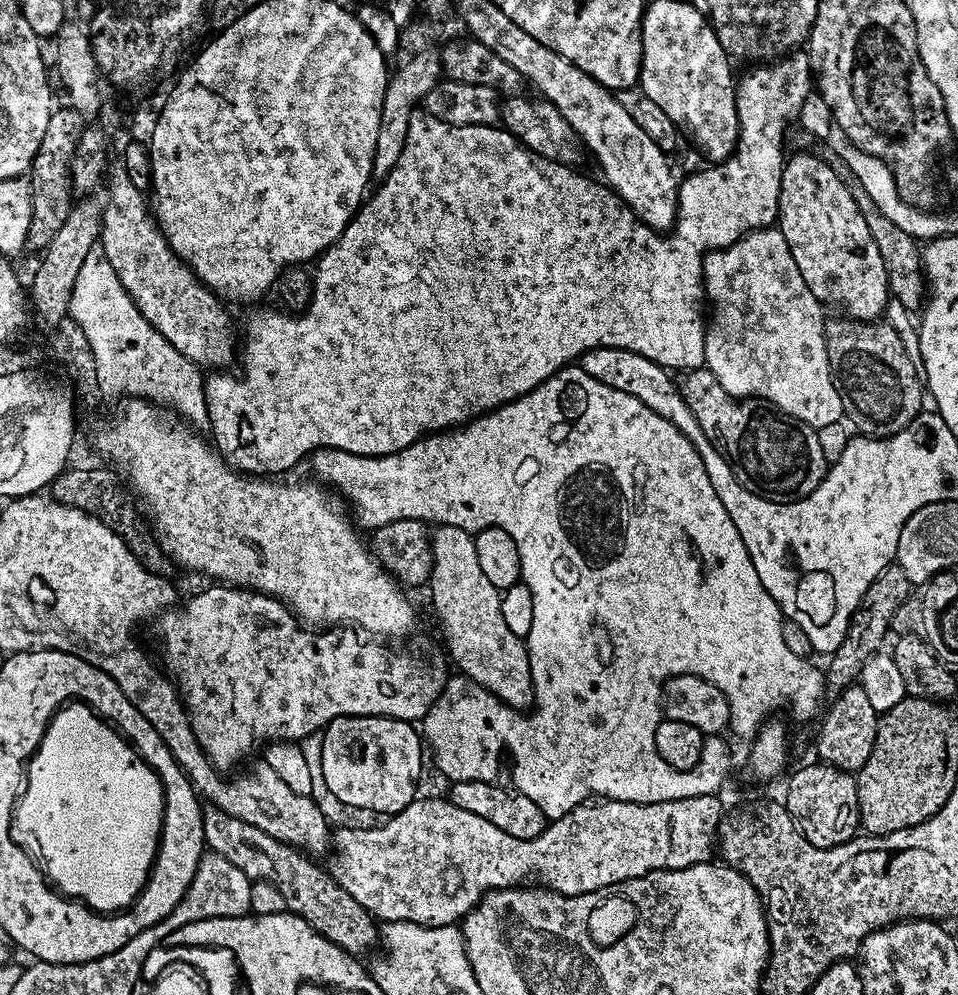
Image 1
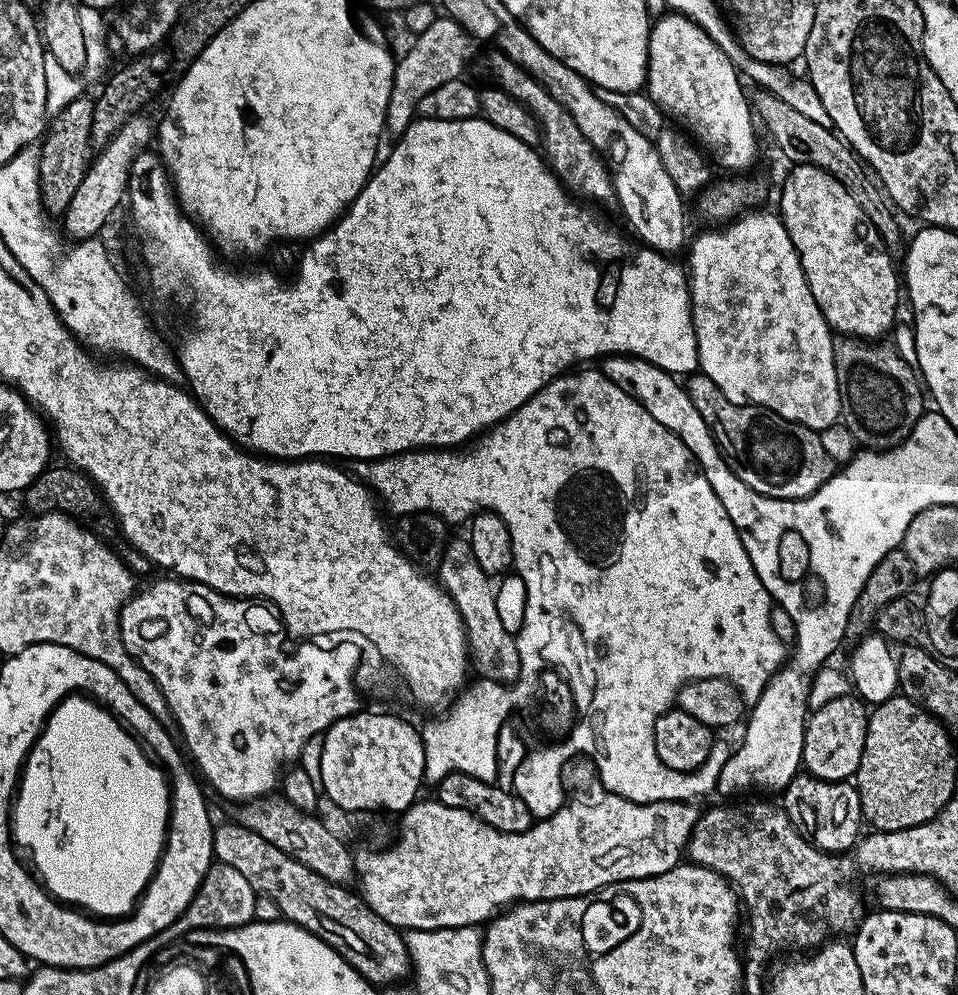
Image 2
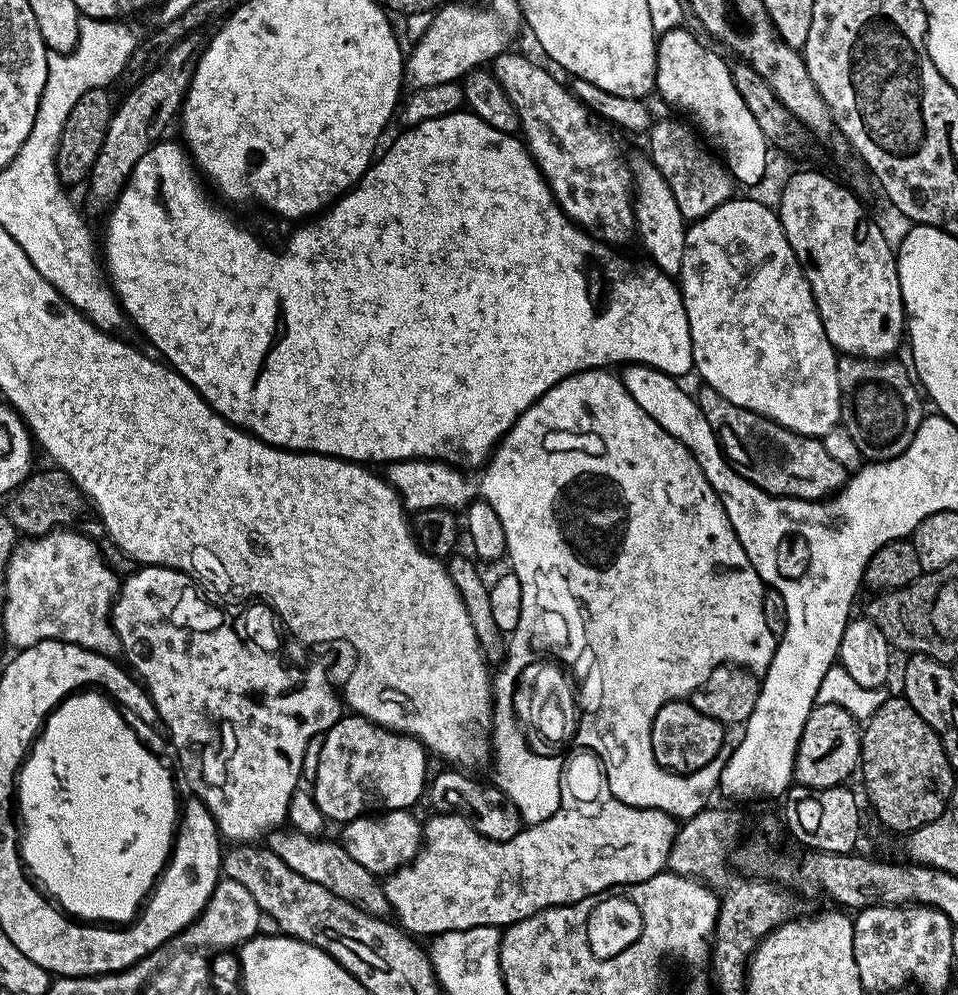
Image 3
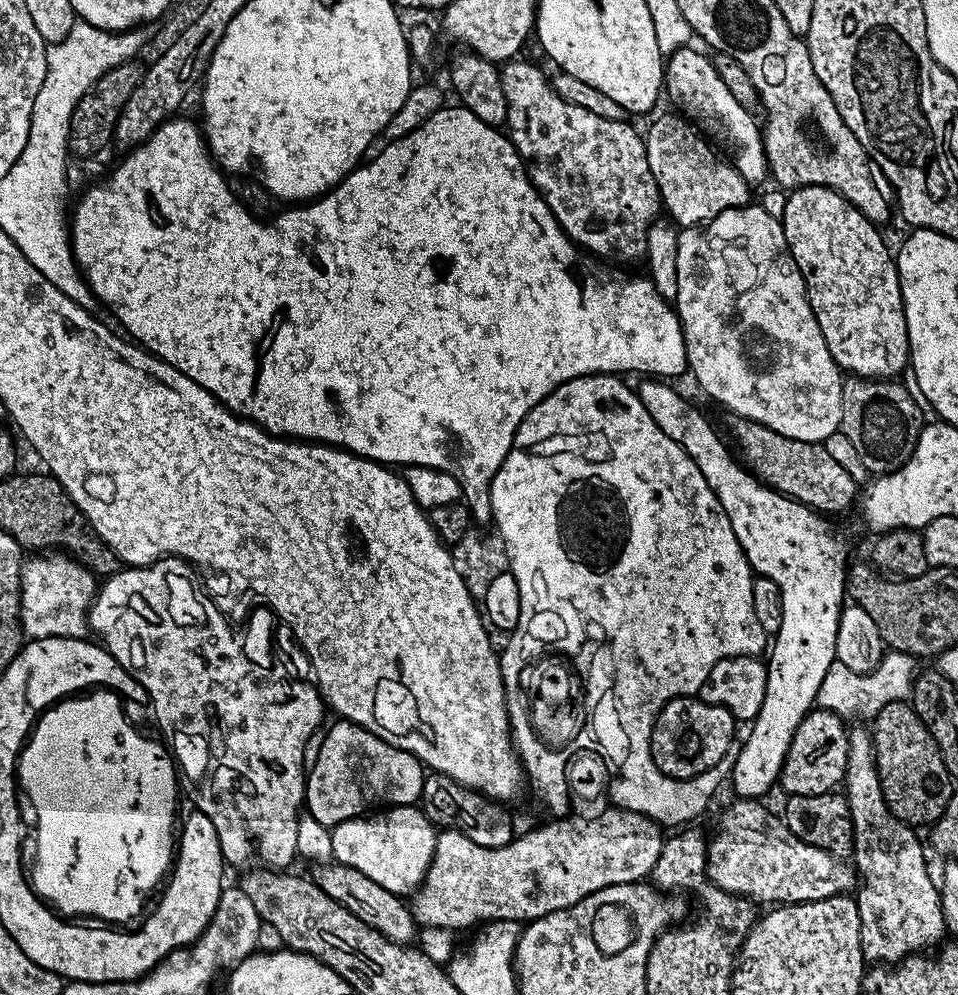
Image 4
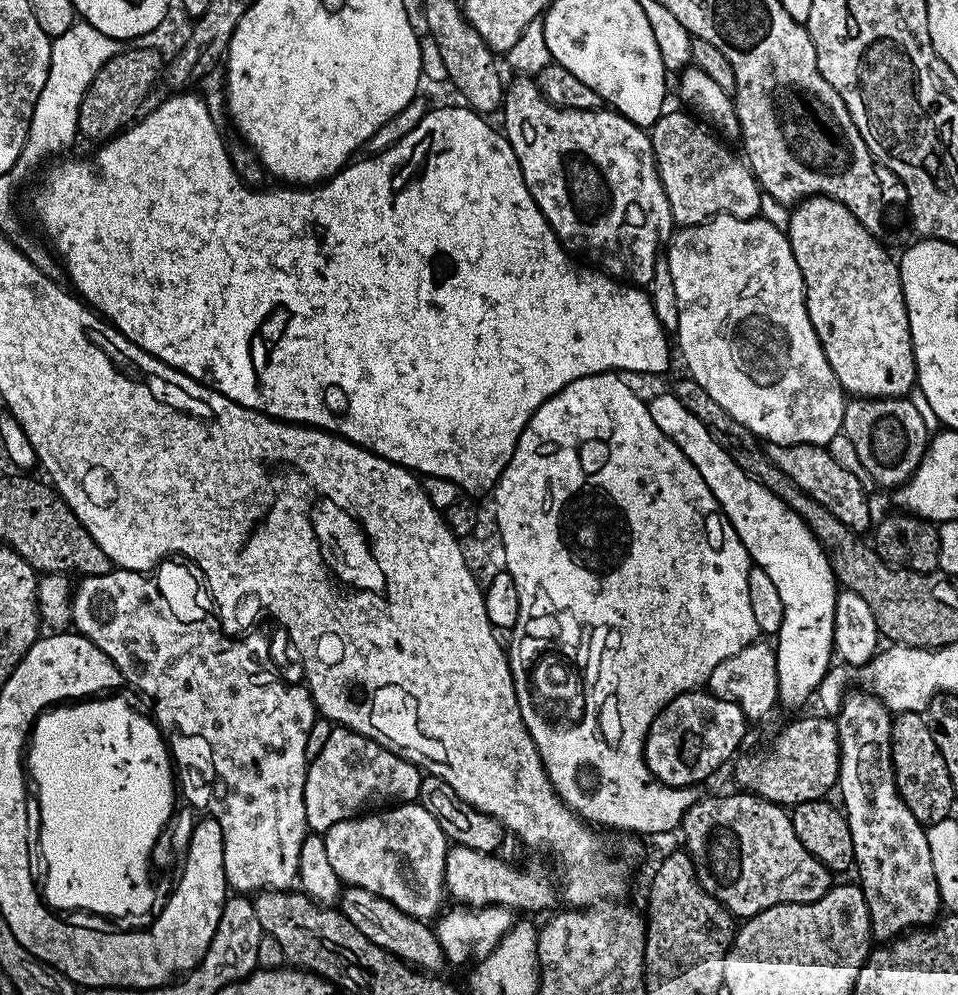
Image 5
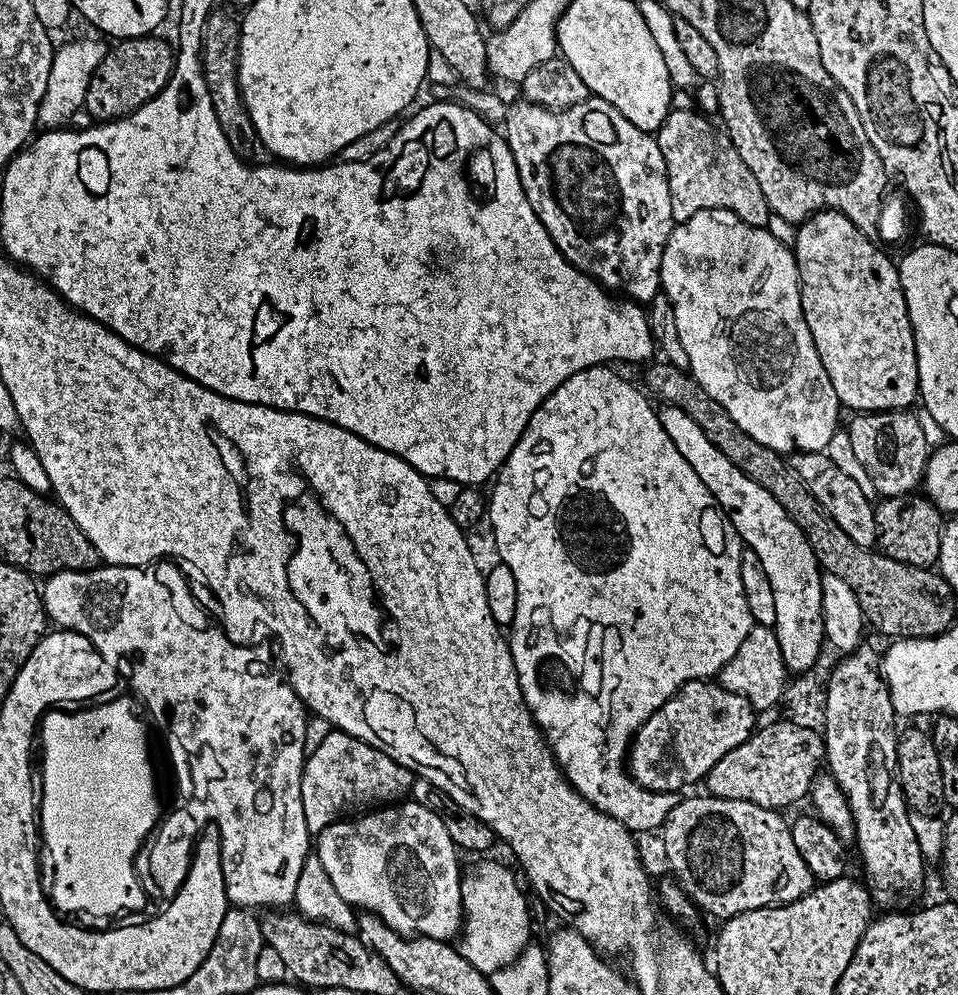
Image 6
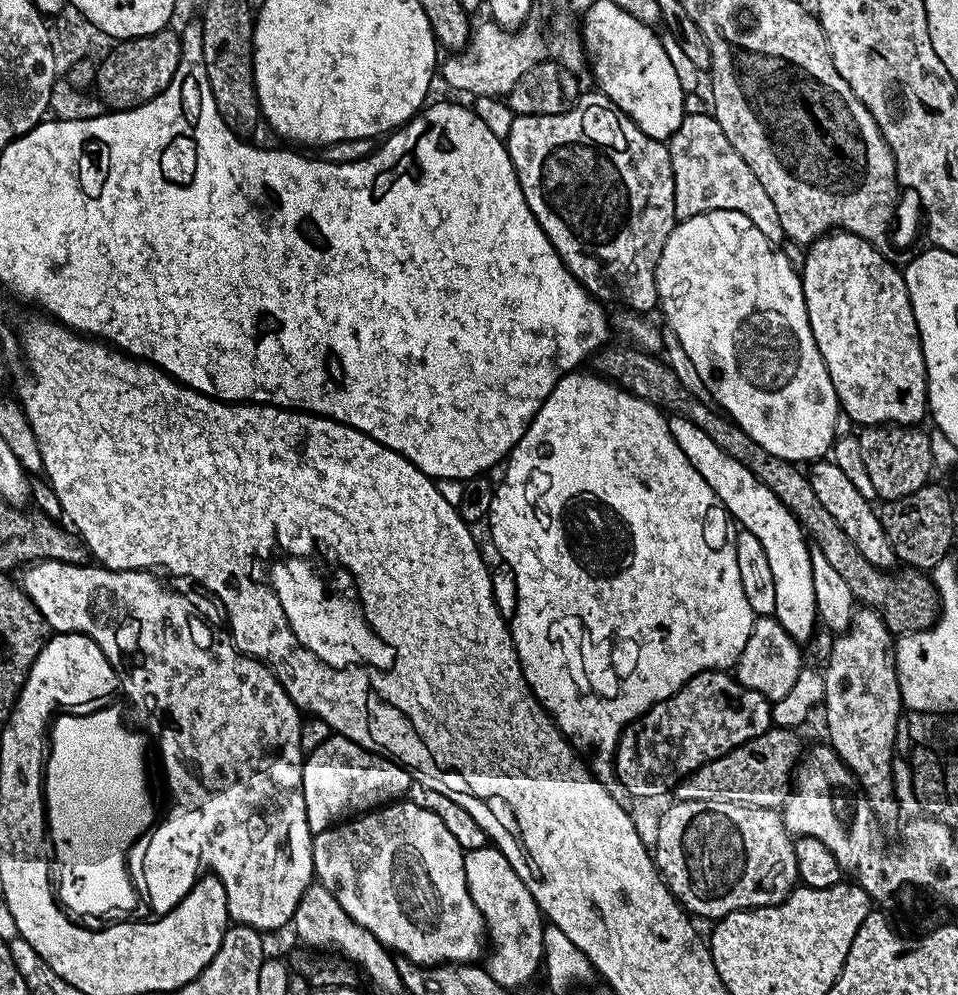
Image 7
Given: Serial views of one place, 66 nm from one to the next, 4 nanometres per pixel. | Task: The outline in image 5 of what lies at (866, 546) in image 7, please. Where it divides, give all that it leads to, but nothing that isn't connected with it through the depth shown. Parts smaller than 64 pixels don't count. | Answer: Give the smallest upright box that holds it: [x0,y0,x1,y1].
[766,444,874,534]

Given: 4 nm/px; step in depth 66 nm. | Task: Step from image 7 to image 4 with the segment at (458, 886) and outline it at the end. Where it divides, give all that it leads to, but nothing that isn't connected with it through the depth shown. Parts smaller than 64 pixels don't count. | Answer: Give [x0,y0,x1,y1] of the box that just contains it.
[331,806,438,898]

